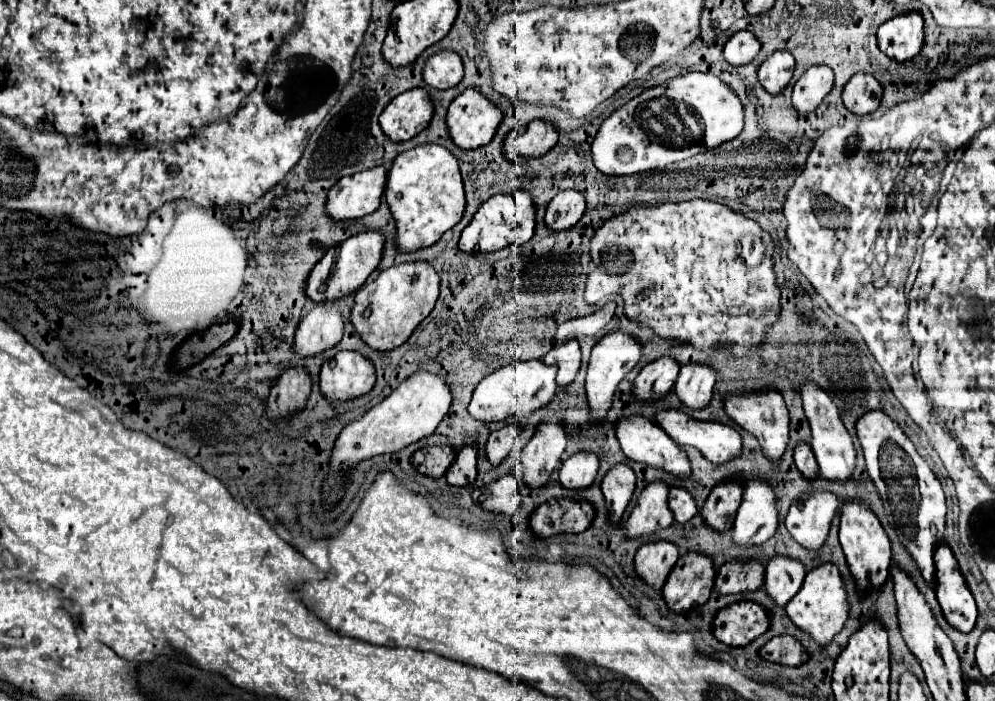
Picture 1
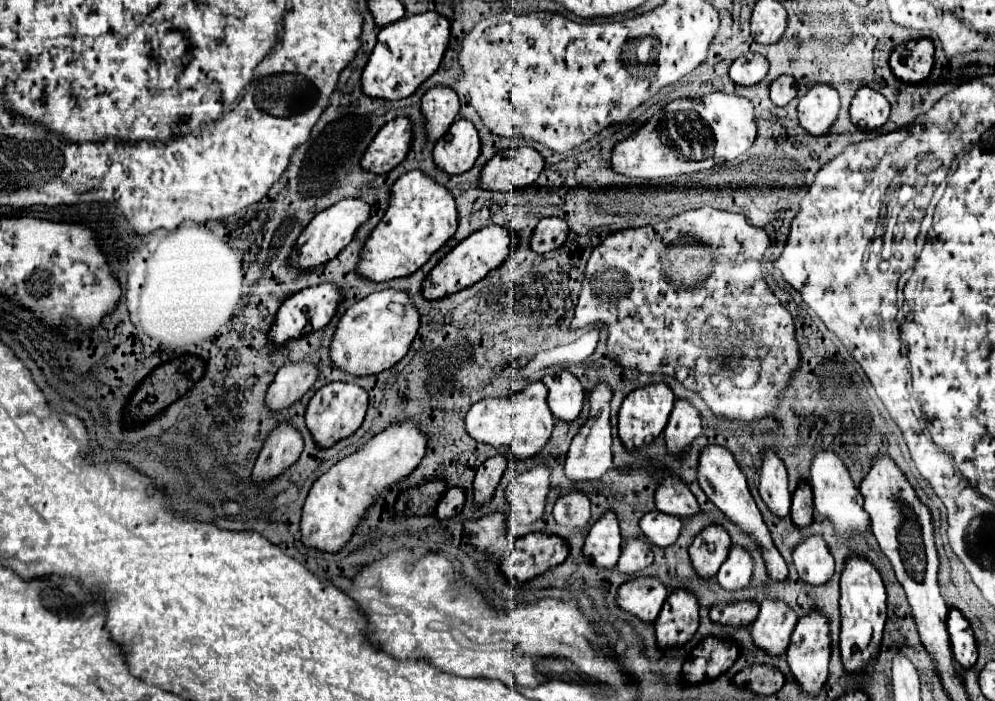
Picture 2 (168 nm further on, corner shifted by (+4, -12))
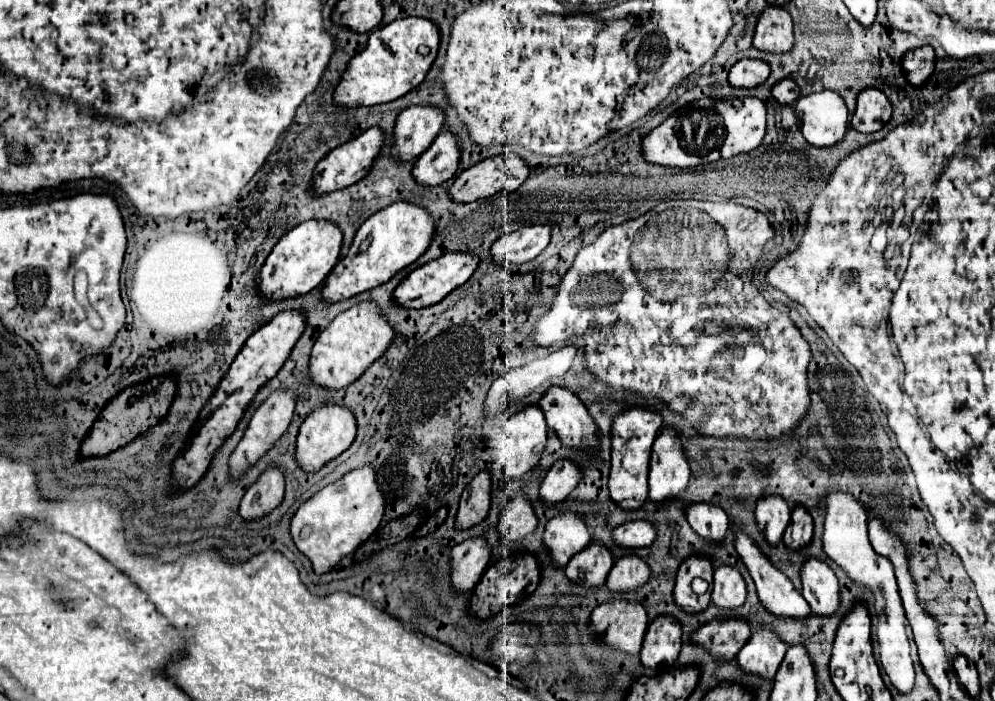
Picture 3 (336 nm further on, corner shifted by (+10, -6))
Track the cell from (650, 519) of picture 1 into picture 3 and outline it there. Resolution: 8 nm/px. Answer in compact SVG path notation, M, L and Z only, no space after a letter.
M623 555L613 563L613 569L607 575L607 587L613 593L633 591L643 585L649 575L651 569L639 555Z

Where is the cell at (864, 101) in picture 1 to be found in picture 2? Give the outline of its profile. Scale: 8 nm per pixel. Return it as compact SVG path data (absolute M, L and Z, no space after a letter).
M861 87L851 103L851 121L863 131L883 127L889 119L889 113L889 101L869 87Z

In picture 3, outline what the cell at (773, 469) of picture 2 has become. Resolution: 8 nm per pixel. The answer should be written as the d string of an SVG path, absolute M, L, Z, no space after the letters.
M765 495L757 501L755 517L759 523L759 529L765 533L769 543L777 545L783 537L783 529L789 523L789 505L783 497L779 495Z

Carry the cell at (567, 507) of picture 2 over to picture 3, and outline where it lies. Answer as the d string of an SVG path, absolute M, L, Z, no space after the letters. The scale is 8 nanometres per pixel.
M565 509L553 515L545 527L545 545L551 551L551 557L557 565L567 565L567 561L585 549L591 541L589 529L583 515Z

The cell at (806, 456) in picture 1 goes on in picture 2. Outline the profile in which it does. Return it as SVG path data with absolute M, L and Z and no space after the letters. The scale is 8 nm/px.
M801 483L793 495L791 521L795 523L795 527L801 527L801 529L813 521L813 495L807 483Z

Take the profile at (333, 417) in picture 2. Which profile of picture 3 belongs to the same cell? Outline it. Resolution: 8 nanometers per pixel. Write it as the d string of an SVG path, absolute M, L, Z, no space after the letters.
M319 405L315 407L301 423L299 437L297 437L297 461L305 471L317 471L321 469L327 461L343 453L355 439L355 417L349 407L345 405Z

